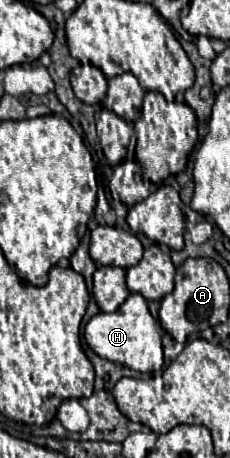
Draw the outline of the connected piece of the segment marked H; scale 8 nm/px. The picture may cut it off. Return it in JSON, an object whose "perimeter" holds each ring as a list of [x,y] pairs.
{"perimeter":[[[130,293],[128,299],[118,307],[118,311],[94,315],[84,329],[84,339],[94,353],[102,355],[102,359],[122,363],[124,367],[130,367],[140,373],[158,371],[164,364],[159,323],[150,315],[146,299],[138,293]]]}

